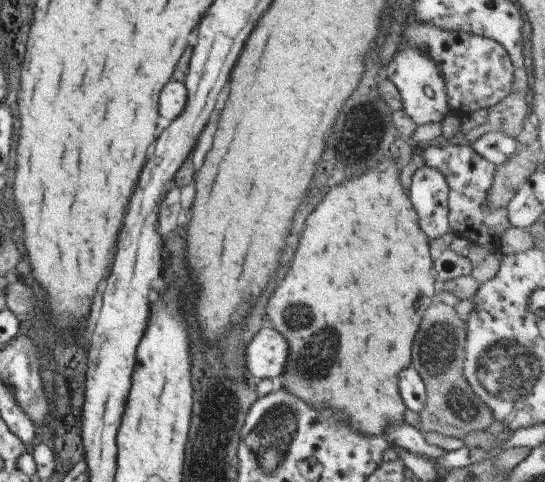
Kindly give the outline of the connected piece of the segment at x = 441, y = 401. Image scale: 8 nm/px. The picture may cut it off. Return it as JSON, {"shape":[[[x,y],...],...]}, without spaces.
{"shape":[[[434,300],[430,308],[424,312],[420,330],[416,334],[414,346],[412,346],[412,366],[418,370],[418,374],[427,385],[427,400],[424,410],[420,410],[420,431],[423,434],[432,434],[432,430],[440,430],[440,434],[464,434],[464,430],[474,432],[486,432],[486,428],[493,421],[491,410],[480,401],[465,380],[463,373],[465,359],[465,321],[456,312],[453,306]]]}

